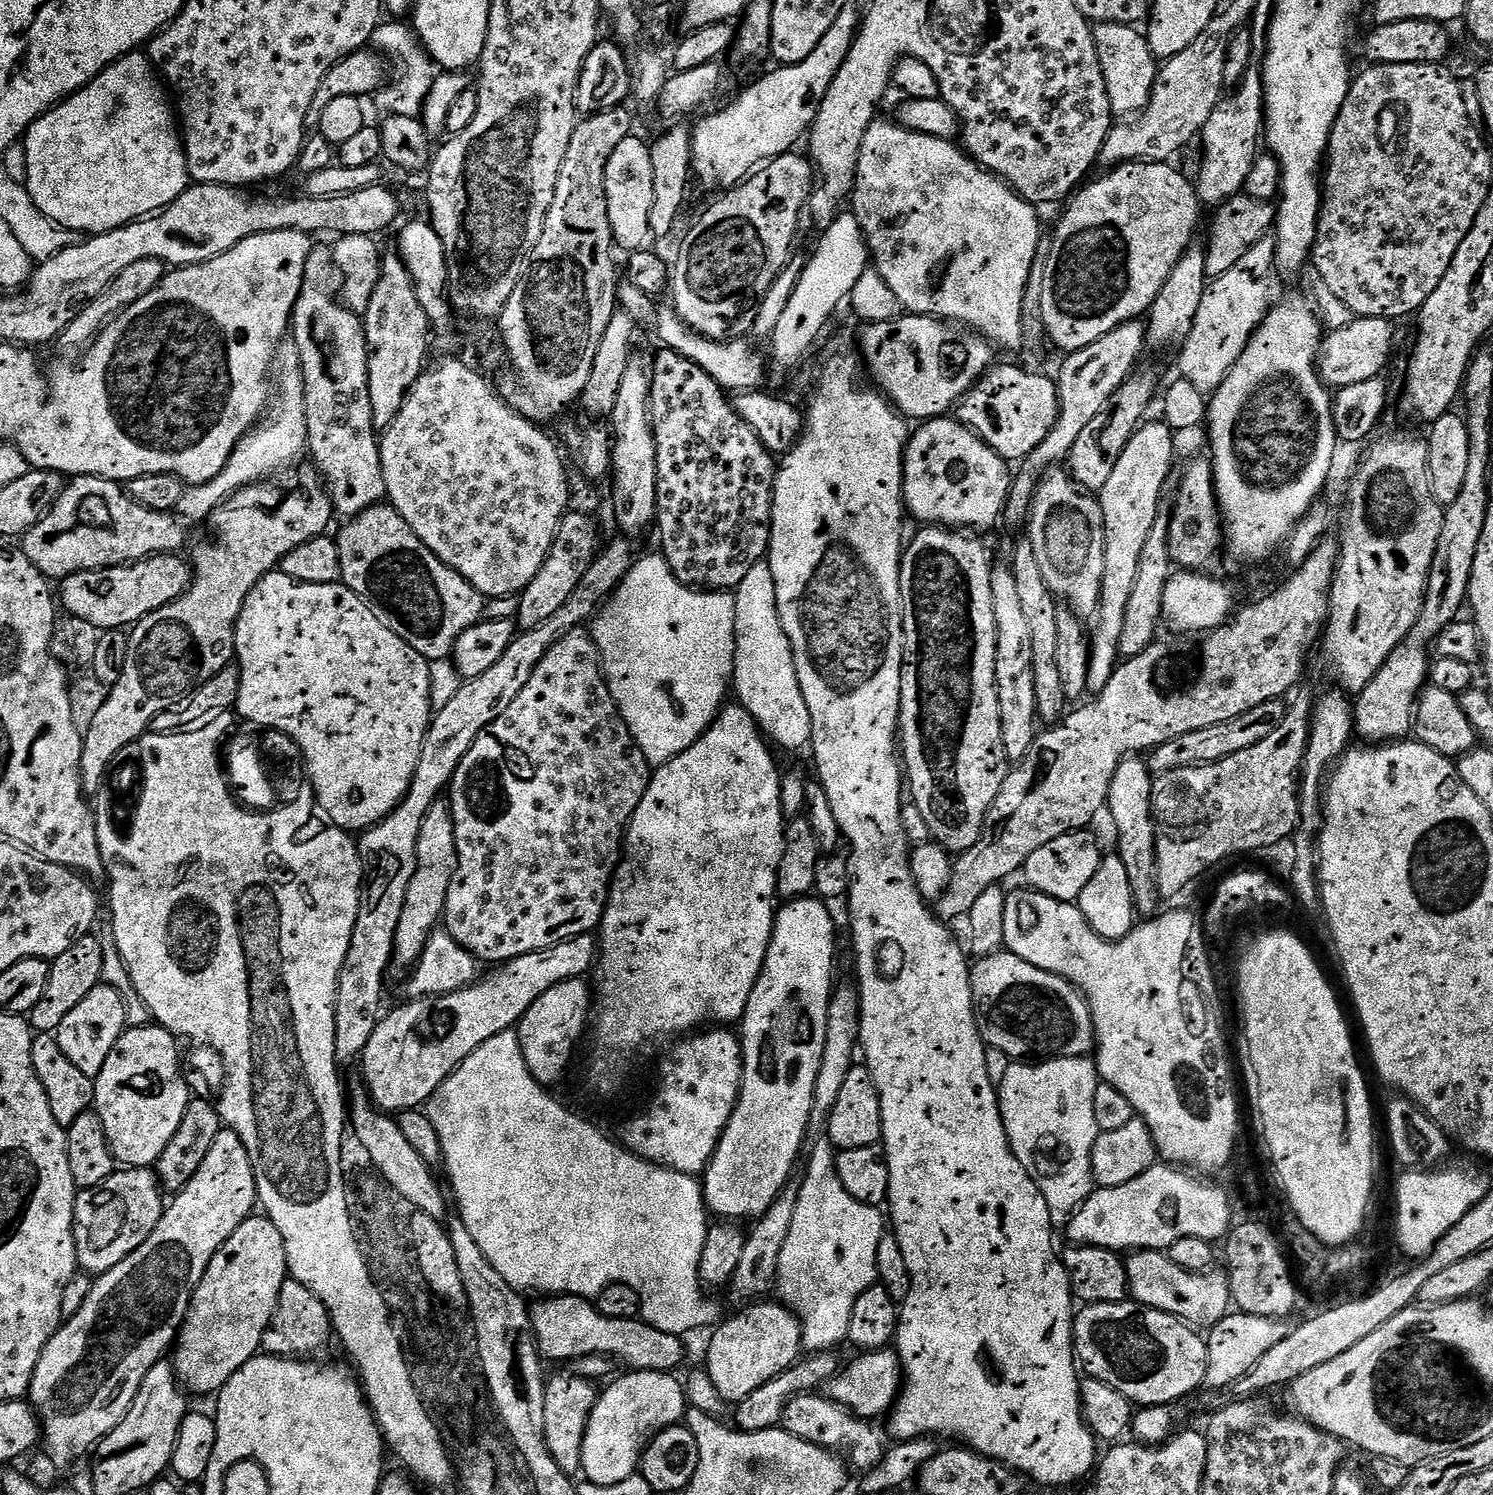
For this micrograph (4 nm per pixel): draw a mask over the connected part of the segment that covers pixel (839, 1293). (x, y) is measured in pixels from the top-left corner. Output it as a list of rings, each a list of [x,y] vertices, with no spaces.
[[[827,1139],[815,1141],[811,1148],[808,1177],[803,1177],[794,1222],[790,1222],[790,1234],[786,1234],[786,1246],[782,1246],[782,1258],[778,1258],[774,1292],[780,1295],[777,1296],[779,1303],[790,1308],[800,1319],[803,1347],[815,1354],[835,1349],[835,1344],[843,1345],[847,1341],[854,1302],[877,1283],[878,1246],[886,1235],[886,1216],[879,1207],[858,1202],[845,1190],[842,1178],[836,1172],[837,1153]]]

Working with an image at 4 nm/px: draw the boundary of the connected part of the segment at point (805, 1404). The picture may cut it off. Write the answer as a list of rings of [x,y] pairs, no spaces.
[[[804,1392],[801,1396],[790,1398],[790,1402],[786,1402],[784,1407],[779,1427],[806,1442],[823,1448],[831,1448],[843,1454],[847,1463],[853,1469],[856,1467],[857,1473],[860,1474],[870,1471],[883,1462],[884,1455],[890,1447],[889,1433],[883,1427],[863,1420],[846,1406],[835,1404],[833,1400],[828,1399],[827,1395],[816,1392]]]

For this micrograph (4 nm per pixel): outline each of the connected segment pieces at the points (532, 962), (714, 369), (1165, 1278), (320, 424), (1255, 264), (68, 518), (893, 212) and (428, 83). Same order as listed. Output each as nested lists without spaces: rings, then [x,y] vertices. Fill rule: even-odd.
[[[585,934],[575,936],[566,942],[558,942],[558,946],[550,946],[546,950],[538,950],[530,954],[522,954],[513,960],[505,960],[503,964],[493,967],[489,976],[481,975],[475,984],[468,984],[456,992],[442,994],[441,996],[425,996],[412,998],[401,1008],[381,1019],[380,1025],[370,1034],[370,1042],[362,1053],[364,1060],[364,1073],[362,1079],[368,1085],[368,1094],[372,1103],[381,1112],[389,1114],[399,1113],[401,1110],[416,1110],[428,1099],[435,1097],[448,1077],[456,1071],[482,1042],[490,1042],[498,1034],[515,1029],[526,1014],[526,1010],[546,990],[558,986],[567,980],[579,980],[587,977],[593,971],[598,959],[598,940],[595,935]]]
[[[665,306],[656,312],[656,336],[661,340],[663,347],[669,352],[676,352],[682,358],[686,358],[690,362],[694,362],[702,370],[706,370],[706,374],[710,374],[710,378],[714,378],[714,382],[718,382],[721,388],[732,394],[741,392],[750,392],[761,387],[760,384],[764,380],[764,370],[766,374],[766,356],[759,352],[752,344],[740,340],[744,338],[733,338],[730,340],[709,340],[707,336],[700,336],[689,326],[687,322],[676,313],[675,308]]]
[[[1129,1255],[1126,1260],[1128,1290],[1135,1303],[1145,1304],[1147,1308],[1157,1308],[1171,1316],[1179,1316],[1181,1320],[1193,1326],[1214,1326],[1223,1316],[1229,1315],[1233,1302],[1232,1283],[1227,1271],[1187,1272],[1182,1270],[1182,1266],[1171,1262],[1140,1264],[1136,1256],[1139,1255]]]
[[[317,243],[306,258],[306,270],[304,271],[304,284],[300,287],[300,297],[296,299],[296,305],[292,307],[292,318],[290,321],[290,336],[296,345],[296,352],[300,356],[300,369],[304,375],[304,413],[306,414],[306,434],[308,443],[306,445],[307,455],[312,455],[311,463],[318,473],[323,485],[328,489],[328,497],[332,500],[332,507],[337,517],[351,518],[375,504],[385,503],[388,491],[384,481],[382,470],[382,458],[380,457],[380,442],[378,429],[374,422],[374,414],[370,406],[370,382],[368,381],[368,343],[364,333],[364,321],[355,312],[349,312],[347,307],[338,299],[338,269],[336,258],[331,247]]]
[[[1269,234],[1250,246],[1250,250],[1242,254],[1241,260],[1226,270],[1226,274],[1215,277],[1209,283],[1190,334],[1178,352],[1179,375],[1194,382],[1200,392],[1211,394],[1218,391],[1238,358],[1242,358],[1256,327],[1264,321],[1264,316],[1274,303],[1272,272],[1275,268],[1276,237]]]
[[[77,476],[71,482],[65,483],[63,492],[60,493],[59,498],[54,502],[54,506],[46,513],[42,519],[34,525],[28,532],[24,533],[22,537],[22,547],[26,558],[30,558],[30,562],[34,562],[34,566],[43,574],[47,576],[49,581],[59,582],[64,577],[70,574],[78,574],[86,570],[98,570],[99,568],[117,568],[123,564],[137,564],[139,560],[146,560],[150,556],[163,556],[165,554],[176,554],[181,551],[180,547],[187,542],[188,536],[184,533],[186,528],[185,521],[181,520],[179,516],[171,512],[159,512],[158,510],[150,510],[146,506],[142,506],[138,502],[134,502],[134,498],[128,496],[127,491],[117,481],[103,480],[100,476]]]
[[[880,118],[869,126],[868,132],[862,139],[861,152],[858,154],[854,177],[856,189],[853,187],[850,192],[850,211],[854,218],[858,218],[858,226],[862,226],[862,234],[866,238],[871,259],[874,261],[874,271],[882,274],[882,278],[886,278],[886,286],[890,286],[890,290],[898,294],[898,302],[905,313],[914,316],[935,316],[938,320],[955,322],[957,325],[975,330],[993,345],[1001,344],[1004,348],[1018,347],[1022,344],[1020,327],[1022,300],[1030,278],[1030,270],[1034,266],[1036,251],[1042,239],[1040,220],[1036,217],[1037,209],[1021,198],[999,176],[980,167],[963,147],[957,146],[951,140],[930,138],[926,134],[911,132],[902,127],[899,122],[889,120]]]
[[[386,20],[377,24],[370,41],[373,49],[379,50],[398,67],[398,78],[383,85],[373,97],[380,113],[393,116],[419,117],[425,98],[433,88],[433,82],[440,75],[439,65],[425,50],[416,29],[402,20]]]

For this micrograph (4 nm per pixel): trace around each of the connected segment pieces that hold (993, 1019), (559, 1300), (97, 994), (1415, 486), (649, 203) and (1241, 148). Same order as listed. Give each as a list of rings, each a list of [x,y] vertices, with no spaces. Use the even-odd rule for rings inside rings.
[[[1001,950],[993,952],[990,956],[979,957],[971,965],[970,975],[972,978],[972,1002],[976,1009],[976,1025],[980,1031],[980,1036],[984,1040],[985,1045],[989,1049],[997,1048],[1004,1056],[1012,1056],[1013,1061],[1020,1062],[1025,1058],[1055,1058],[1057,1056],[1088,1056],[1096,1047],[1096,1027],[1094,1026],[1094,1018],[1090,1006],[1086,1002],[1086,998],[1080,991],[1073,986],[1068,980],[1055,976],[1053,972],[1046,970],[1038,970],[1038,966],[1030,966],[1030,962],[1026,962],[1022,958],[1018,958],[1013,952]]]
[[[553,1296],[551,1298],[540,1298],[535,1305],[530,1308],[532,1317],[532,1331],[538,1341],[539,1347],[543,1349],[542,1356],[545,1361],[548,1360],[569,1360],[575,1362],[584,1356],[606,1356],[613,1361],[628,1364],[629,1369],[637,1372],[667,1372],[675,1373],[676,1367],[684,1360],[684,1344],[679,1335],[654,1330],[642,1318],[631,1320],[630,1318],[606,1318],[596,1308],[591,1299],[583,1296]]]
[[[101,983],[90,990],[90,994],[86,994],[86,998],[82,998],[82,1002],[70,1010],[70,1014],[66,1014],[62,1026],[58,1026],[54,1035],[58,1046],[62,1046],[62,1054],[66,1054],[66,1058],[70,1058],[70,1062],[74,1062],[82,1074],[95,1078],[102,1066],[106,1066],[110,1050],[114,1050],[118,1038],[126,1031],[126,1022],[126,1006],[118,990]]]
[[[1396,436],[1393,440],[1380,440],[1364,456],[1352,485],[1348,488],[1348,521],[1344,524],[1344,536],[1340,540],[1340,565],[1336,568],[1336,578],[1332,583],[1330,593],[1330,611],[1328,622],[1322,633],[1322,645],[1324,644],[1324,656],[1332,667],[1332,676],[1337,680],[1339,687],[1349,694],[1359,694],[1378,674],[1378,670],[1390,658],[1394,649],[1410,634],[1410,630],[1418,622],[1424,605],[1424,595],[1428,589],[1428,575],[1434,562],[1434,556],[1438,550],[1438,538],[1442,538],[1442,526],[1444,525],[1445,505],[1438,502],[1438,498],[1432,489],[1430,478],[1430,458],[1428,457],[1428,441],[1420,438],[1415,440],[1412,436]]]
[[[633,134],[618,142],[614,154],[610,154],[610,162],[606,162],[606,202],[612,239],[617,249],[625,248],[628,254],[641,251],[647,245],[644,243],[650,240],[650,210],[654,206],[652,150],[638,136]]]
[[[1253,62],[1240,83],[1229,92],[1214,106],[1202,131],[1204,157],[1200,160],[1200,173],[1194,176],[1194,183],[1204,206],[1226,204],[1229,198],[1244,192],[1244,183],[1258,155],[1256,147],[1260,144],[1260,127],[1266,124],[1264,70],[1259,63]]]

